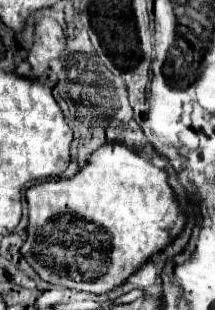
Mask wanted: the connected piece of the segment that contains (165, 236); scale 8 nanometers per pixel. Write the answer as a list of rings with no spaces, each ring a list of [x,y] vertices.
[[[119,142],[95,150],[89,156],[87,166],[73,178],[47,180],[29,186],[25,198],[29,206],[29,224],[27,240],[19,250],[21,256],[45,282],[93,294],[103,294],[123,284],[139,266],[169,246],[185,228],[185,216],[167,184],[165,170],[153,166],[135,150]]]

